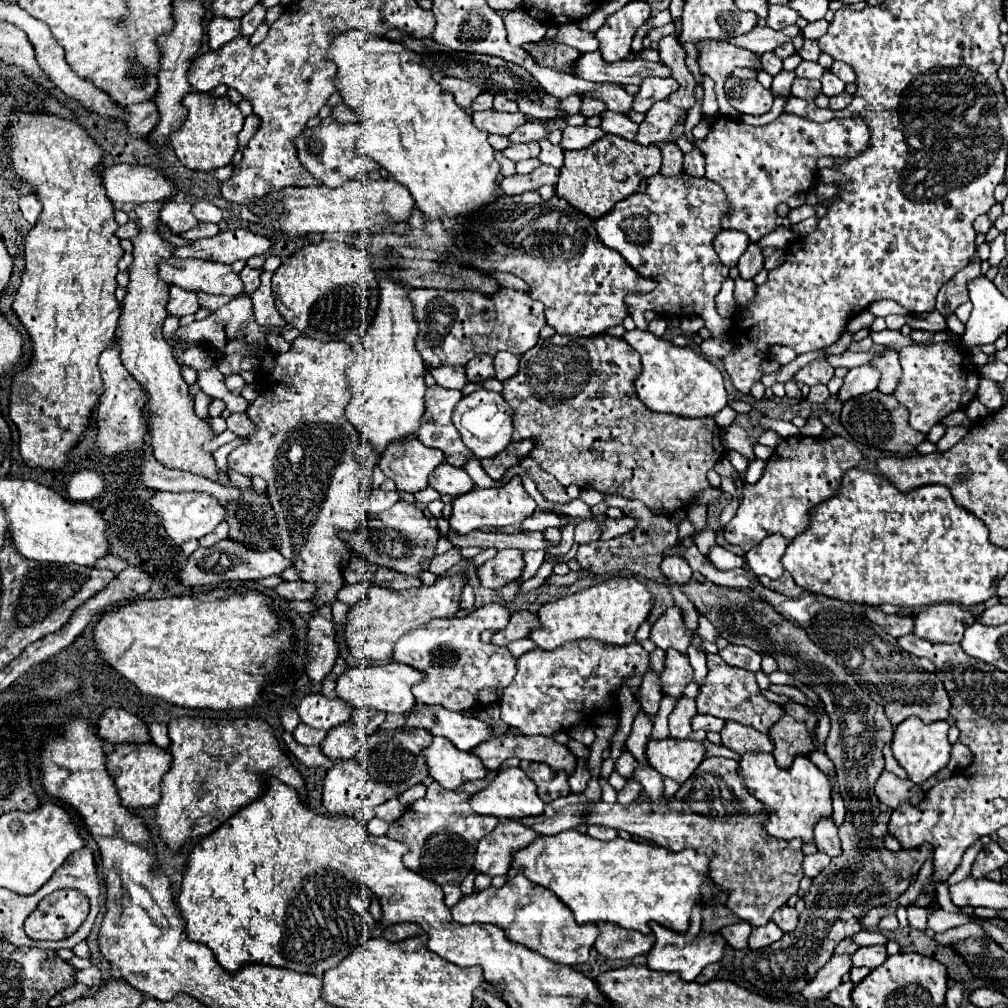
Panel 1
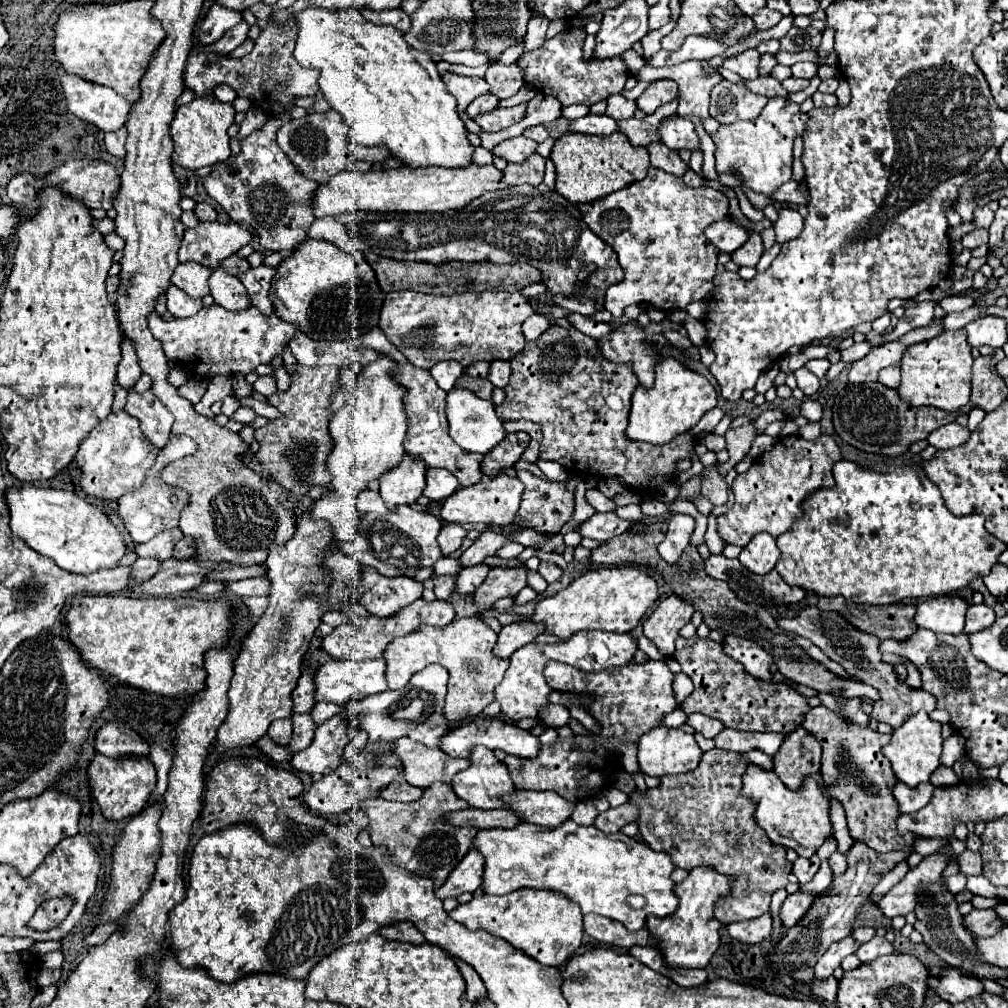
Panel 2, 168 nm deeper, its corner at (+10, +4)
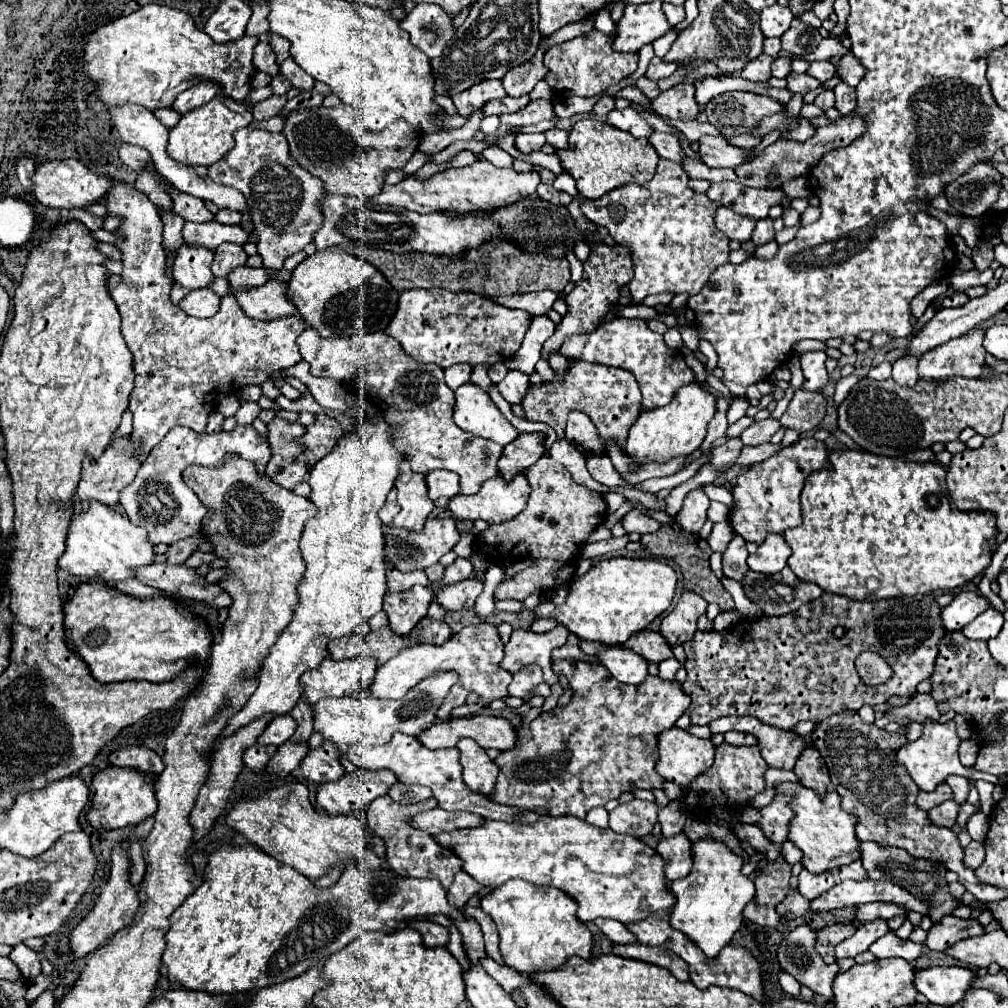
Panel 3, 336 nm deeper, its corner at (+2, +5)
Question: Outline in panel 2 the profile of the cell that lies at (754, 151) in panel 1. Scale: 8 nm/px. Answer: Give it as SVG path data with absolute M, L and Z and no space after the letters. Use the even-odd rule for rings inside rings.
M770 98L764 106L762 114L756 120L740 120L734 124L724 124L718 128L718 132L712 134L712 140L716 144L716 170L722 174L740 176L740 180L752 188L758 194L774 194L782 184L786 184L792 178L792 144L798 136L806 134L806 124L810 116L800 112L800 106L790 102L788 98Z

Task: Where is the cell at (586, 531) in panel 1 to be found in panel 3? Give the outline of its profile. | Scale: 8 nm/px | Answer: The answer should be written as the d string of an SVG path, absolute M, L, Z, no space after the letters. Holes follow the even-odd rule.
M632 509L624 519L622 525L626 529L626 533L654 533L660 529L660 523L656 519L652 519L650 515L642 513L640 509Z

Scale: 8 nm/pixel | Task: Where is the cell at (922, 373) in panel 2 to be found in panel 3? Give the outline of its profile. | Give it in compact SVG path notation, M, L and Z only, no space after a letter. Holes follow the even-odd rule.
M974 329L966 335L952 339L926 351L920 357L920 377L948 377L948 375L984 375L986 349L982 347L984 331Z

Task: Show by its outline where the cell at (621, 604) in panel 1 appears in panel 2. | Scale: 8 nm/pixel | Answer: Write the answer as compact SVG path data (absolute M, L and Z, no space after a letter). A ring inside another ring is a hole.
M600 568L576 578L568 588L536 602L534 622L544 622L546 634L568 638L578 630L630 632L646 610L656 602L656 580L638 568Z

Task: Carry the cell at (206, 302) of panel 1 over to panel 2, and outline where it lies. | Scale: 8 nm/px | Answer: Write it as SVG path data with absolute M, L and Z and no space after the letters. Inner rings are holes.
M186 262L176 266L172 284L176 284L180 290L184 290L192 298L204 298L210 294L208 276L210 276L210 268Z

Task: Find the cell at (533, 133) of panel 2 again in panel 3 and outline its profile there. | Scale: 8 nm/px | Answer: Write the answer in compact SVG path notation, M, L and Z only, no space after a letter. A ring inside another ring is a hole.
M554 127L554 129L546 131L544 135L546 135L548 143L554 147L554 151L568 149L568 131L566 131L566 129L558 129L558 127Z

